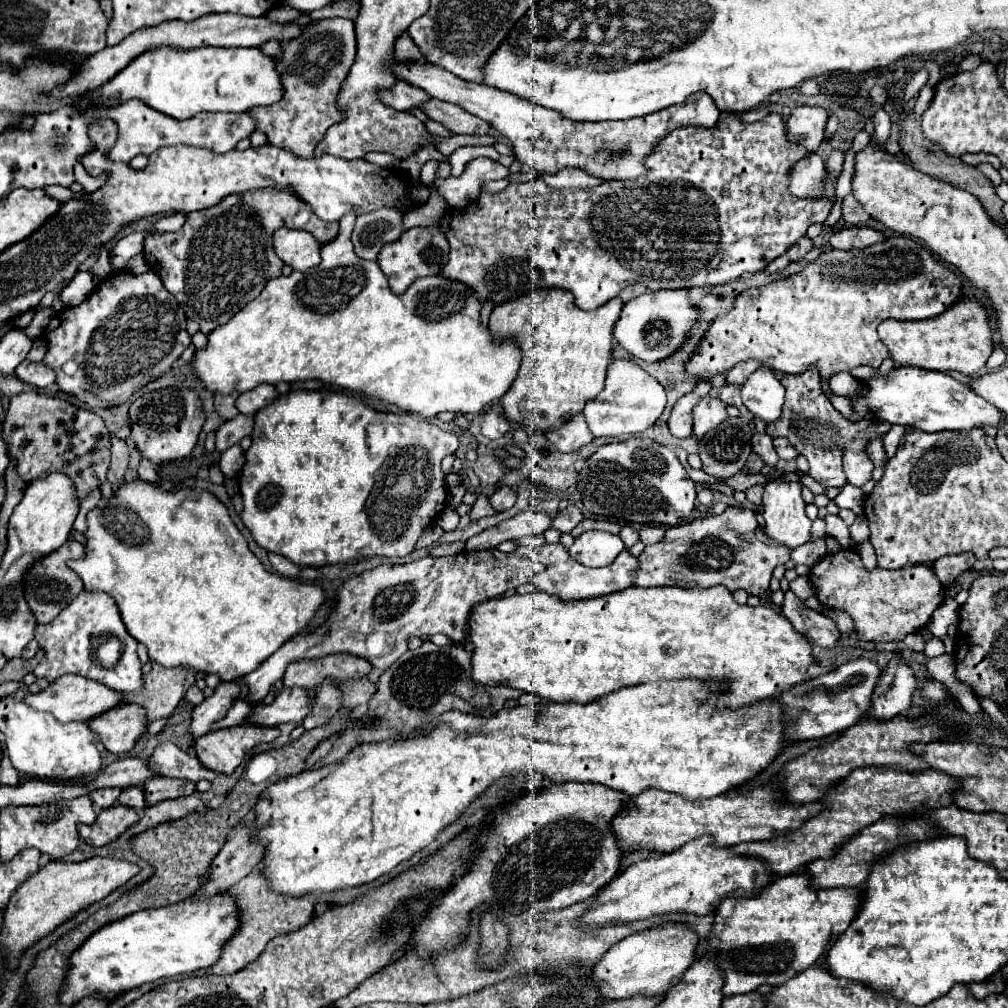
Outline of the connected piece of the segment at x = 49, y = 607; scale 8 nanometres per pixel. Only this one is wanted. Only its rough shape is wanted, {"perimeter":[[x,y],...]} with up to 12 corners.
{"perimeter":[[69,540],[39,560],[25,580],[25,598],[47,624],[81,590],[67,560],[85,556]]}

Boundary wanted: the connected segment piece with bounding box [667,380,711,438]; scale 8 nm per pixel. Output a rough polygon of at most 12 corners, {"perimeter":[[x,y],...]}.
{"perimeter":[[709,380],[677,400],[669,416],[669,432],[677,438],[691,436],[691,410],[711,390]]}

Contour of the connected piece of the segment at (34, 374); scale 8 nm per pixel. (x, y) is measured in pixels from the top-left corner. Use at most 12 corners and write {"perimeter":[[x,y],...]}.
{"perimeter":[[25,360],[15,370],[17,378],[35,388],[53,382],[51,370]]}

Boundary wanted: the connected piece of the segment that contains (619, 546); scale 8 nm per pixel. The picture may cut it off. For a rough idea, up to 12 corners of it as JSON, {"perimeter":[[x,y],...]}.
{"perimeter":[[589,530],[569,554],[585,566],[613,564],[625,544],[619,536]]}

